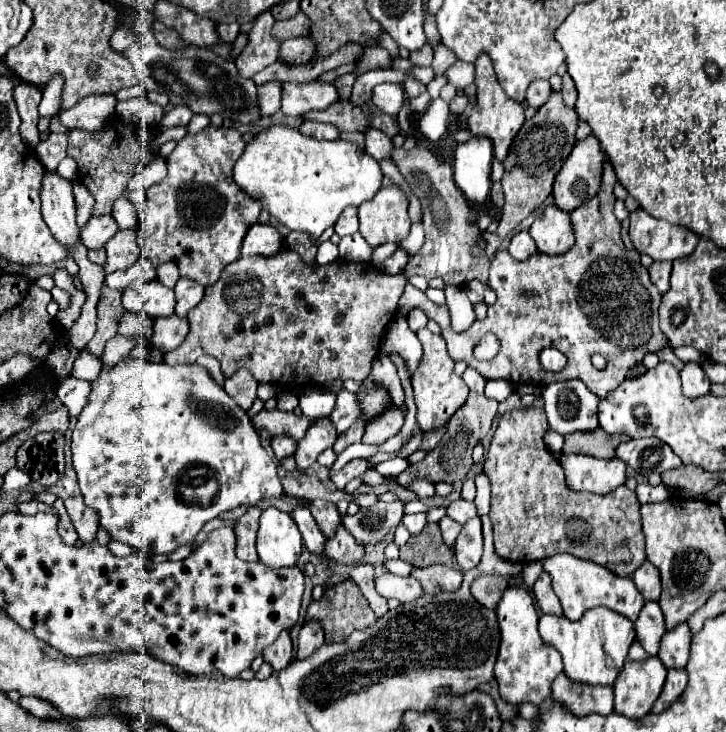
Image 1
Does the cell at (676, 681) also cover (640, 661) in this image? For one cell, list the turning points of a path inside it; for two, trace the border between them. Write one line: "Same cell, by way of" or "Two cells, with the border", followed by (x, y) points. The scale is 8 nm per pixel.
Two cells, with the border (650, 713), (653, 704), (661, 695), (663, 686), (665, 685), (668, 669)

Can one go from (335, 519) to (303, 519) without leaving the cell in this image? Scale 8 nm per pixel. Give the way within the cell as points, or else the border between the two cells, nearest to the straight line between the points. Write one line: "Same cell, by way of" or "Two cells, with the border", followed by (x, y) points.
Two cells, with the border (308, 504), (311, 514), (314, 516), (315, 522), (318, 524), (319, 530), (321, 530), (321, 532), (323, 532), (323, 534), (326, 537)

